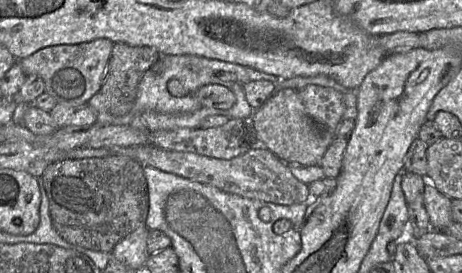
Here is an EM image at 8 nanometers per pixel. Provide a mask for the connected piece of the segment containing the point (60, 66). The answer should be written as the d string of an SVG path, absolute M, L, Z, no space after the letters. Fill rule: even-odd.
M106 38L75 45L55 45L38 50L27 58L18 60L25 74L38 75L45 84L45 92L51 95L56 103L67 106L81 106L101 90L113 42Z

